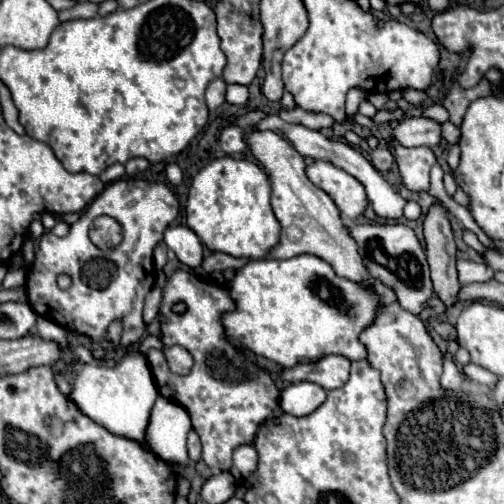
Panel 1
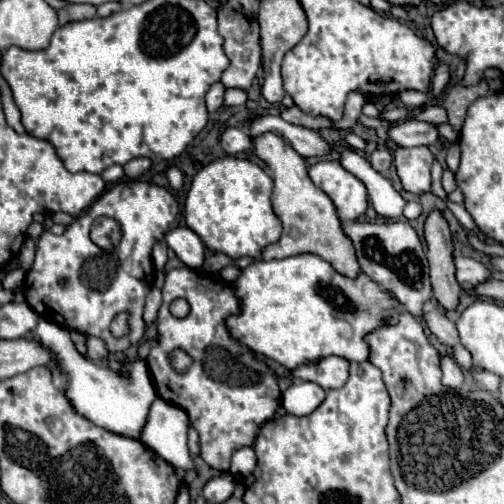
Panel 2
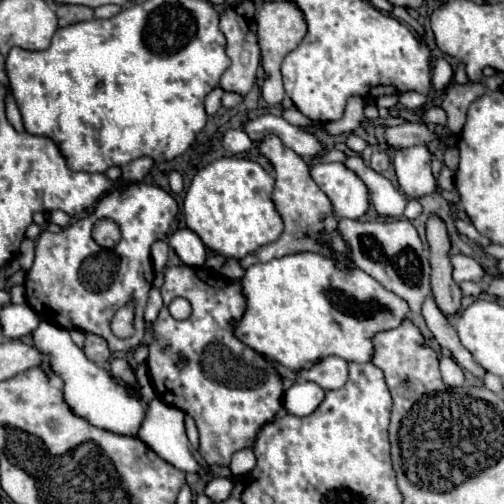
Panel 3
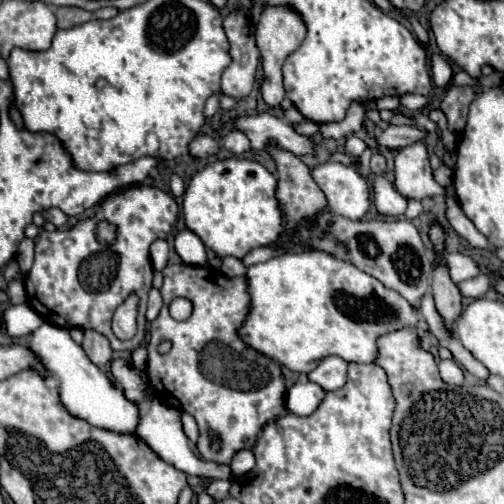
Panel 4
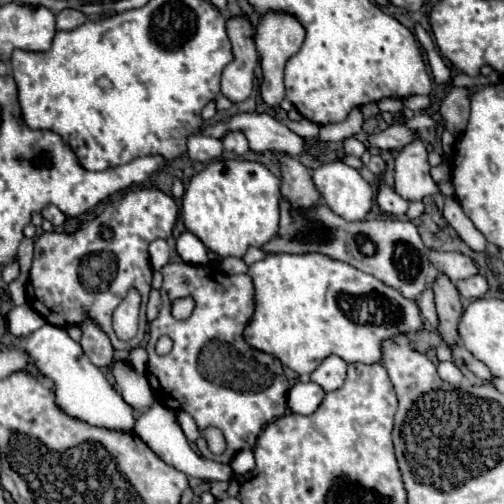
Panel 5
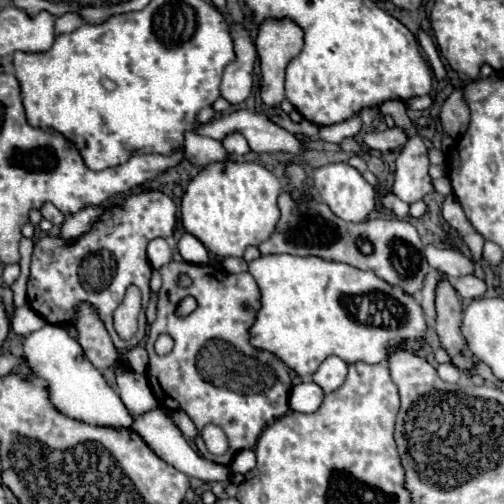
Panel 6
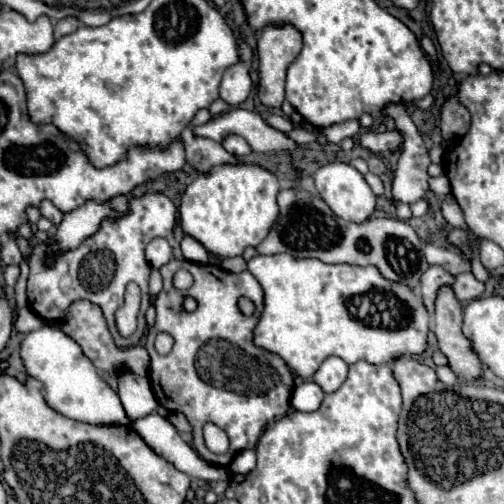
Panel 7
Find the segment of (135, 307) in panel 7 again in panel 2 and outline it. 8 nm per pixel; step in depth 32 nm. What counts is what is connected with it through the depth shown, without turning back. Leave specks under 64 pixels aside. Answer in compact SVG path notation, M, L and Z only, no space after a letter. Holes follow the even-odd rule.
M120 314L120 316L116 316L116 318L112 320L112 324L110 324L110 332L112 332L114 338L120 338L120 336L124 336L124 332L128 332L126 314Z

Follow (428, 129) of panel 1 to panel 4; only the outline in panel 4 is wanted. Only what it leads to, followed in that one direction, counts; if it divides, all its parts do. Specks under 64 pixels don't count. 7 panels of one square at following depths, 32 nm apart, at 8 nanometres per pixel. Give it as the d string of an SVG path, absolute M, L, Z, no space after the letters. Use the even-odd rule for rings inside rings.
M388 126L382 132L382 136L376 138L376 140L378 140L380 146L400 150L400 148L412 146L416 142L424 142L426 136L428 136L428 132L418 128L418 126Z

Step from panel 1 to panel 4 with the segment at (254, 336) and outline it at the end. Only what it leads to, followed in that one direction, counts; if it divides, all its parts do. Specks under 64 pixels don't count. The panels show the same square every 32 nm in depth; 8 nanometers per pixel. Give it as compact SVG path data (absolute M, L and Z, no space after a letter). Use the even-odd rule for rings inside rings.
M286 252L270 258L264 264L250 266L246 272L246 282L250 294L250 312L240 326L238 336L250 348L300 374L308 374L326 356L340 356L346 362L374 362L378 336L404 326L416 326L414 308L398 292L384 288L384 284L380 284L376 278L326 252Z

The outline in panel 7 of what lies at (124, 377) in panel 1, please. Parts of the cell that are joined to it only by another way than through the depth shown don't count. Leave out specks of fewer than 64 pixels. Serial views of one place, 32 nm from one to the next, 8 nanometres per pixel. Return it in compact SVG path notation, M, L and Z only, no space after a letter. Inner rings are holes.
M42 326L30 334L26 334L20 350L20 358L26 366L26 372L44 384L48 404L80 422L102 424L102 426L130 426L130 418L118 398L118 394L98 376L94 364L84 356L82 348L76 340L72 340L58 326Z

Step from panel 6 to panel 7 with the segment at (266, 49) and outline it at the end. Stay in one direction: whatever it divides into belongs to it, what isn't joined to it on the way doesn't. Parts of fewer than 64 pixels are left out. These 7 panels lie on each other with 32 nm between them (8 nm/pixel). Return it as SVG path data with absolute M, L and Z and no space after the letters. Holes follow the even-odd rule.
M268 24L258 34L260 88L258 96L264 106L280 108L284 102L284 78L288 64L302 50L302 34L292 26Z

